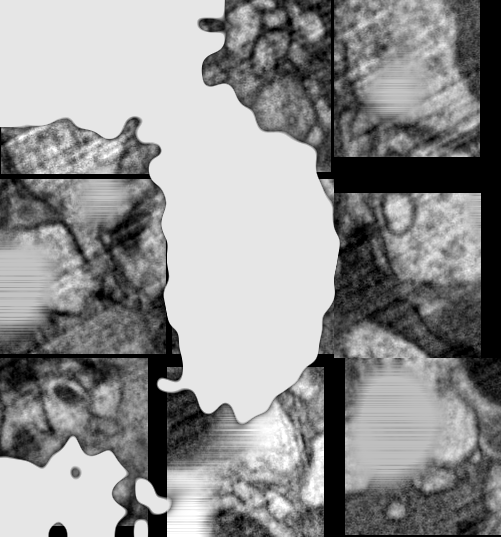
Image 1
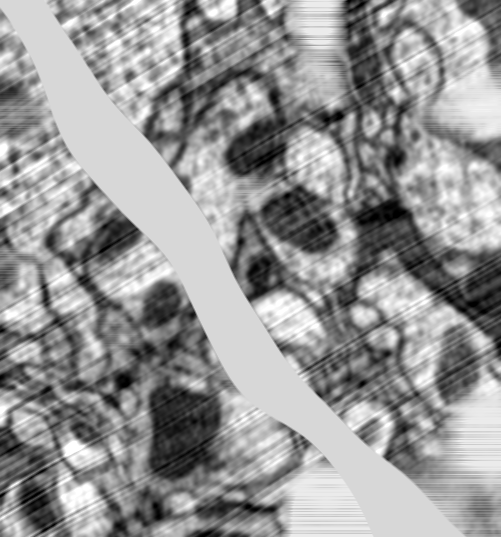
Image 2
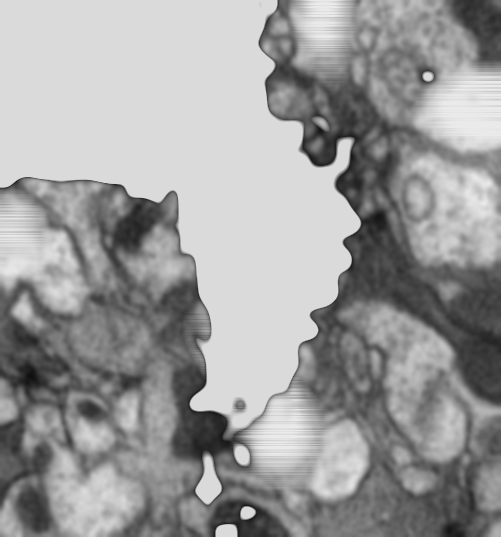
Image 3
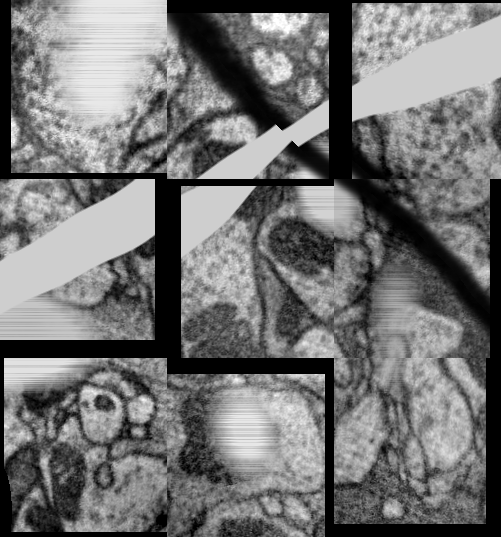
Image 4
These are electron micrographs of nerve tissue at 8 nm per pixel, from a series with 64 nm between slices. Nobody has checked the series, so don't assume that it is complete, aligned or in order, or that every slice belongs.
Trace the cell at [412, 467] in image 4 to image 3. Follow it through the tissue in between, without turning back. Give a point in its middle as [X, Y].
[402, 455]

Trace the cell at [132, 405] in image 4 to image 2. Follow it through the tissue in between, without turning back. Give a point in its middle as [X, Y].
[118, 449]

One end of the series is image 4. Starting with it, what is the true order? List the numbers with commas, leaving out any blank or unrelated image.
4, 1, 3, 2

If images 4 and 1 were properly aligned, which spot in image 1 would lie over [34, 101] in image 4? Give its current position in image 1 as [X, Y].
[19, 141]

